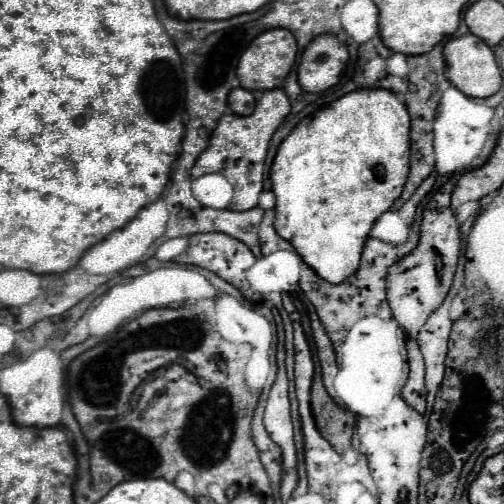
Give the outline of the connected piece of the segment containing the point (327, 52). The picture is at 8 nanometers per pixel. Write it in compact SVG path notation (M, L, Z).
M316 36L298 64L298 82L306 92L332 88L348 62L348 50L336 36Z

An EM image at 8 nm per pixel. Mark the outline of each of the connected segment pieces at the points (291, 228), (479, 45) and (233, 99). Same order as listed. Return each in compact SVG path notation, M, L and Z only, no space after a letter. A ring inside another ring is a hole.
M366 88L366 90L354 90L342 98L338 98L336 102L332 102L328 108L320 110L314 116L304 118L300 124L296 124L296 128L282 140L274 164L270 168L270 178L272 178L272 192L276 194L276 232L280 232L280 236L284 236L286 240L290 240L296 248L296 252L304 258L306 264L312 264L312 268L316 268L318 276L324 276L324 280L332 282L332 284L340 284L344 282L348 276L352 276L360 264L360 254L362 254L362 246L368 238L368 232L372 228L372 224L376 222L376 218L390 210L390 206L394 204L396 198L400 198L406 178L408 178L408 170L410 170L410 114L406 110L406 104L402 100L398 100L398 96L390 90L384 88Z
M464 34L460 38L452 38L444 44L444 60L448 66L448 80L466 96L472 98L488 98L500 90L502 78L500 78L500 68L496 64L496 58L492 50L476 36Z
M234 88L230 92L230 96L228 96L228 104L230 104L230 108L232 108L234 114L238 114L238 116L250 116L254 112L256 98L246 88Z

